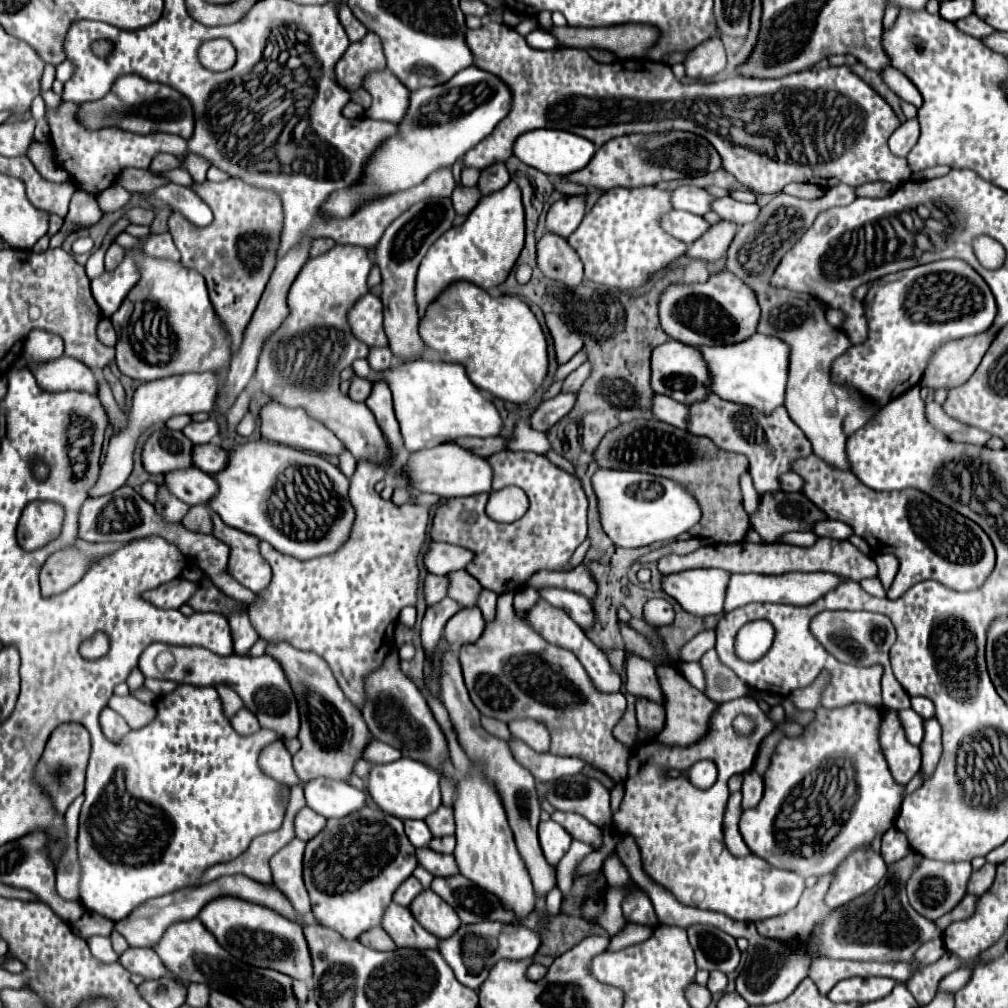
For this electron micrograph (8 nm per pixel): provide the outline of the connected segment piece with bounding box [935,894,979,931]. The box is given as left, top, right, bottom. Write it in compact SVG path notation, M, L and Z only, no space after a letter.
M967 894L953 910L939 917L935 923L941 923L941 931L945 931L952 922L970 917L975 911L977 899L979 897Z

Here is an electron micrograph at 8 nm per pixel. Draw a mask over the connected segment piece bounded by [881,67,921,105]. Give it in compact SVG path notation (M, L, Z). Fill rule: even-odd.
M885 67L885 69L881 71L881 77L883 77L885 85L887 85L895 95L899 95L903 101L909 101L909 103L915 103L915 105L921 103L921 93L917 91L917 87L915 87L901 71L897 71L897 69L893 69L893 67ZM911 97L919 97L919 99L915 101L915 99L911 99Z

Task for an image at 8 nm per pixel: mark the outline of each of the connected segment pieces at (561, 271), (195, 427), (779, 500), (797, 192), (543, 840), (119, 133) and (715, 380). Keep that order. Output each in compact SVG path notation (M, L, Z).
M545 233L537 243L539 269L565 285L579 285L583 279L583 263L575 249L559 235Z
M207 419L203 423L195 423L191 421L187 427L183 427L183 435L189 437L195 445L199 443L209 443L215 441L219 435L219 425L213 419Z
M773 491L759 499L759 509L749 515L749 527L755 529L767 543L789 531L811 531L825 515L801 493Z
M789 183L789 185L785 185L783 193L799 197L799 199L813 201L813 199L821 199L825 195L825 189L819 185L811 185L811 183Z
M549 819L549 821L539 823L539 843L541 843L547 863L551 867L553 865L557 867L557 861L561 861L561 857L569 851L571 835L561 825Z
M61 101L57 109L47 107L45 119L49 125L49 139L55 151L55 161L59 161L57 165L69 173L69 179L73 179L79 191L91 197L97 197L101 191L111 187L123 169L129 169L129 167L149 169L157 153L171 153L175 157L181 157L187 153L187 141L169 133L135 135L119 127L105 127L97 131L87 129L83 123L79 123L73 117L77 115L77 109L79 109L77 103Z
M751 335L749 339L723 347L707 347L699 345L703 361L707 363L707 371L711 375L713 393L721 399L755 407L763 413L771 413L775 407L783 405L785 385L787 385L787 367L789 367L789 347L775 337L769 335Z

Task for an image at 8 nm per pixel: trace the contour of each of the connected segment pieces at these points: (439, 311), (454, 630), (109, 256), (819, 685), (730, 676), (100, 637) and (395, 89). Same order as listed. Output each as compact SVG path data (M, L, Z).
M455 281L455 285L449 285L449 289L443 289L441 297L437 297L437 301L433 301L433 305L427 307L425 315L419 319L419 335L427 347L439 353L441 361L463 365L473 385L505 401L513 401L513 403L527 401L535 393L535 389L543 385L547 377L545 335L541 333L541 325L531 313L531 309L515 295L491 297L485 289L469 281L467 283Z
M463 607L447 621L443 629L443 637L449 641L449 645L453 643L463 645L477 641L483 633L483 627L485 627L485 619L481 617L481 611L477 607Z
M111 243L111 247L105 253L105 269L107 271L117 269L117 265L123 261L123 257L125 257L125 249L119 247L117 243Z
M821 675L813 685L805 687L805 689L793 691L793 693L789 695L791 701L793 701L799 709L815 709L815 707L819 707L819 705L821 705L821 699L819 699L819 697L821 697L821 689L823 689L825 681L827 681L827 677Z
M715 649L707 651L699 663L705 671L705 695L711 701L731 701L749 695L745 681L737 679L737 675L719 661Z
M95 633L81 645L81 655L87 659L99 659L109 651L109 637L105 633Z
M389 69L367 73L363 89L367 89L373 97L373 103L367 109L367 117L383 119L393 125L401 121L407 109L409 89L405 89L405 85L401 85L401 81L397 81Z

